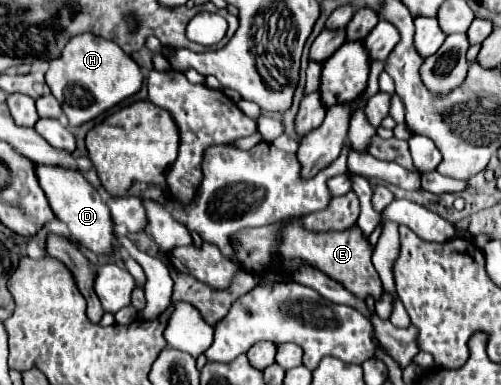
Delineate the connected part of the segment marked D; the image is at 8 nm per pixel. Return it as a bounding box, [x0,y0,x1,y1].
[36,165,116,255]

